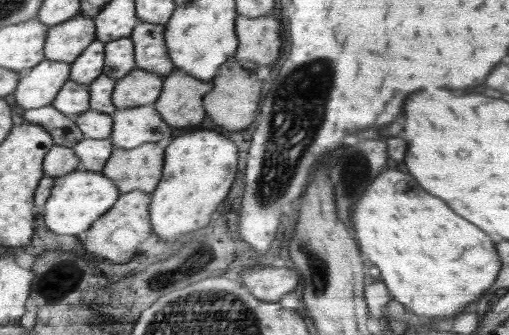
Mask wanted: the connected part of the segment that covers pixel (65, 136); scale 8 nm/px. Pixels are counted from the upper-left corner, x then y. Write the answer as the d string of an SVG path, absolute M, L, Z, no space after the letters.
M47 105L39 109L25 110L23 120L43 126L53 135L54 144L72 148L84 138L74 117L69 117L55 107Z

